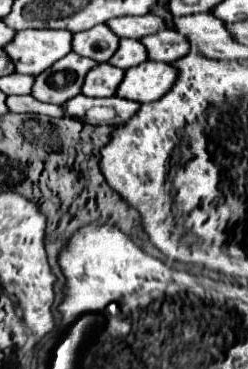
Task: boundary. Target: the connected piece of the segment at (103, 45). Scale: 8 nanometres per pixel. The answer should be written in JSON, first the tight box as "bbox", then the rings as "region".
{"bbox":[71,25,119,63],"region":[[[99,25],[99,27],[91,27],[91,31],[81,31],[81,33],[73,33],[71,39],[71,49],[77,55],[89,57],[97,63],[107,61],[119,45],[119,37],[111,35],[107,25]]]}

